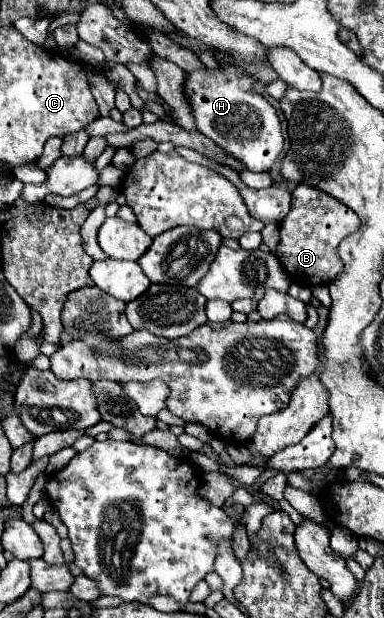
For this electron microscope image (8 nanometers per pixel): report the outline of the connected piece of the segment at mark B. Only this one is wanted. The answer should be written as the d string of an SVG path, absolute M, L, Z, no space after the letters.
M297 185L297 189L291 193L291 211L279 223L281 241L277 245L277 257L293 283L305 287L327 285L331 283L331 279L337 277L339 269L343 267L339 265L335 247L357 227L359 217L355 217L355 213L347 209L341 201L335 201L315 187Z

